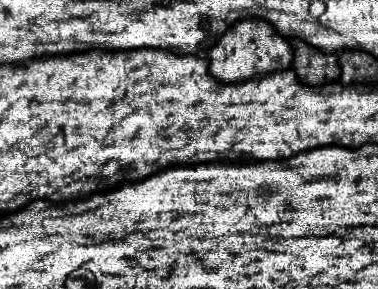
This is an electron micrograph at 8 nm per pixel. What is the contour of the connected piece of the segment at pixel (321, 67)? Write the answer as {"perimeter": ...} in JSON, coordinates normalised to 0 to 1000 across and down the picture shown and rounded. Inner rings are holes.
{"perimeter":[[[780,128],[765,135],[765,156],[780,176],[770,239],[786,253],[796,287],[844,294],[844,287],[876,287],[881,273],[897,273],[902,232],[892,218],[892,183],[860,183]]]}

